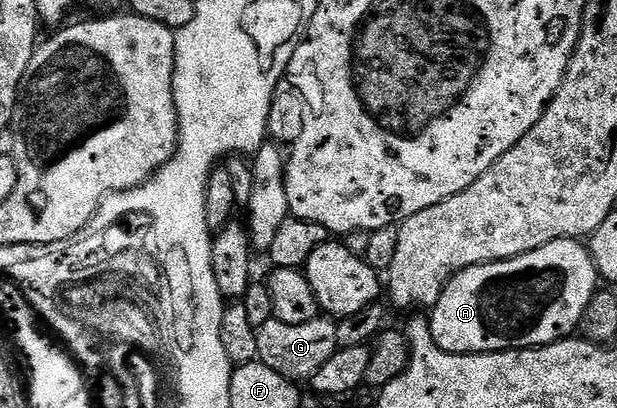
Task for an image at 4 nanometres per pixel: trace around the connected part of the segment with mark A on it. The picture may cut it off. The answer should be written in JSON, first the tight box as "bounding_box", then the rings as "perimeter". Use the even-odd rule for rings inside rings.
{"bounding_box":[430,239,601,353],"perimeter":[[[557,239],[553,243],[545,243],[545,247],[537,247],[537,251],[529,251],[525,255],[517,255],[513,259],[490,261],[484,265],[474,265],[463,269],[444,287],[442,295],[439,296],[437,303],[430,310],[431,334],[435,345],[444,349],[446,353],[502,353],[504,349],[538,349],[541,345],[552,345],[555,341],[570,338],[578,330],[581,319],[585,315],[585,307],[589,307],[589,303],[600,285],[601,278],[595,269],[590,248],[579,239],[574,241]]]}

